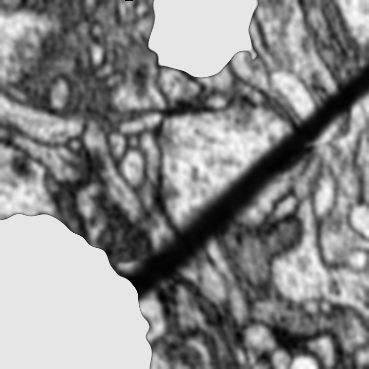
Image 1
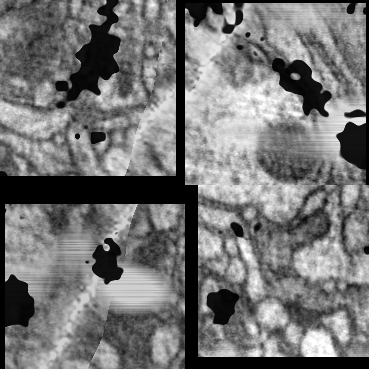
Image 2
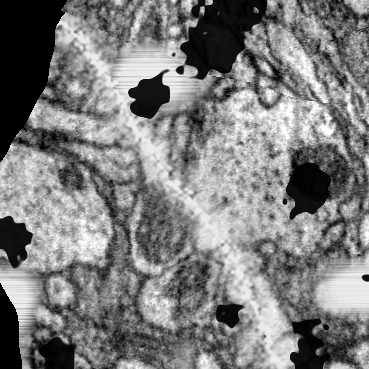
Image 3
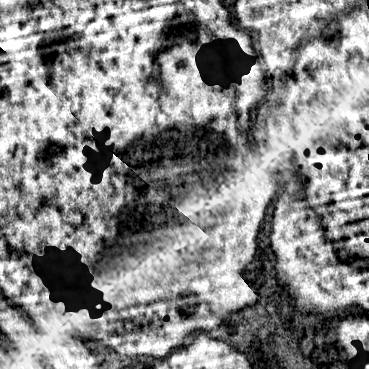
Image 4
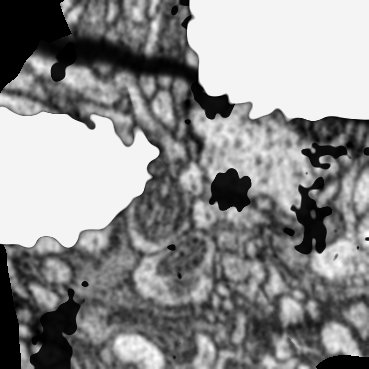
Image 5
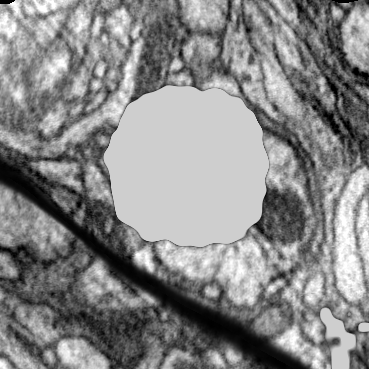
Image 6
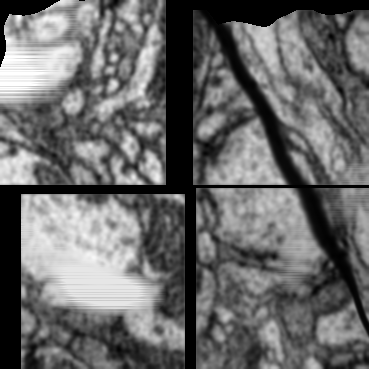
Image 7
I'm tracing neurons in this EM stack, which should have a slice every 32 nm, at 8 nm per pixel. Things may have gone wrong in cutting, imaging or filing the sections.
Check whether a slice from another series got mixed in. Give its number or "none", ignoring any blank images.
4

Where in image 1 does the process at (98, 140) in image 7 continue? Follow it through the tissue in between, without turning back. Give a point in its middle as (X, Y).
(63, 165)

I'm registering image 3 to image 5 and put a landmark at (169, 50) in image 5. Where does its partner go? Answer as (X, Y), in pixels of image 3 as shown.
(151, 42)

